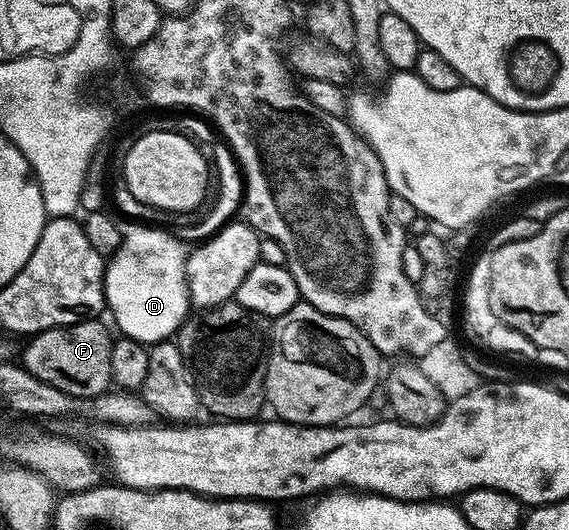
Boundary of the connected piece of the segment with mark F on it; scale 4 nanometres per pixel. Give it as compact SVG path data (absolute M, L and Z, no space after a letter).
M87 320L71 326L57 326L44 331L43 334L33 335L27 342L30 343L27 344L20 362L36 380L42 380L44 384L58 388L60 392L64 392L73 398L97 398L99 394L105 394L111 389L110 347L112 337L110 338L102 320Z

